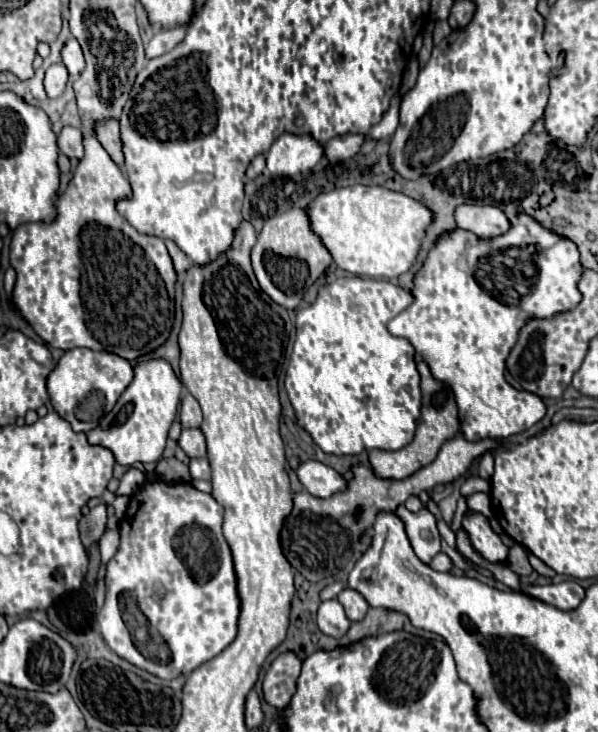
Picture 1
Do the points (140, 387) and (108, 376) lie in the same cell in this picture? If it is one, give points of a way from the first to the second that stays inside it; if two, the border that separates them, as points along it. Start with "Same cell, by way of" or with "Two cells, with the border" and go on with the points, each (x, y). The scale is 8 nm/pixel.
Two cells, with the border (86, 432), (97, 428), (100, 420), (113, 410), (121, 393), (125, 391), (134, 379), (134, 367)

